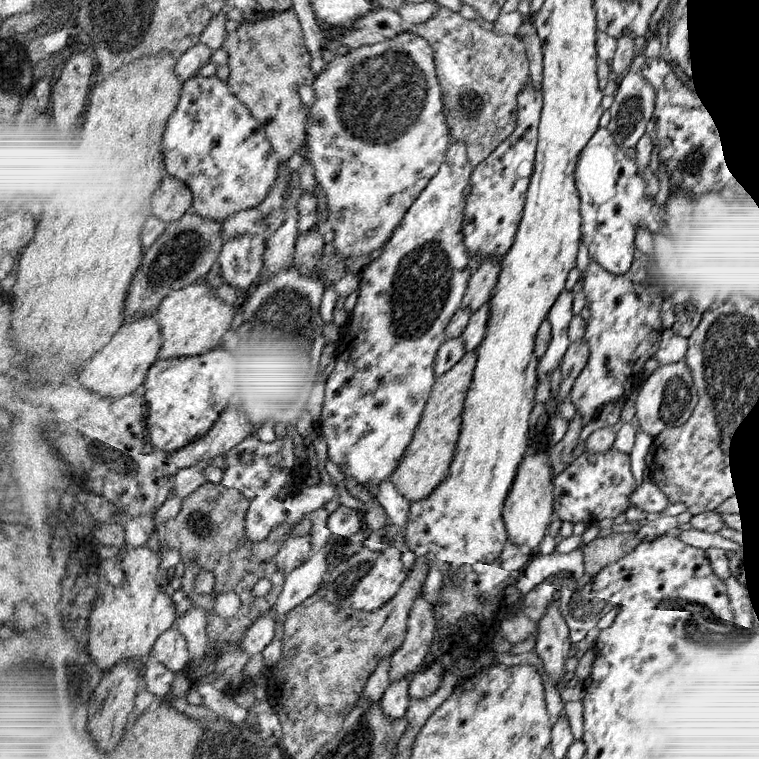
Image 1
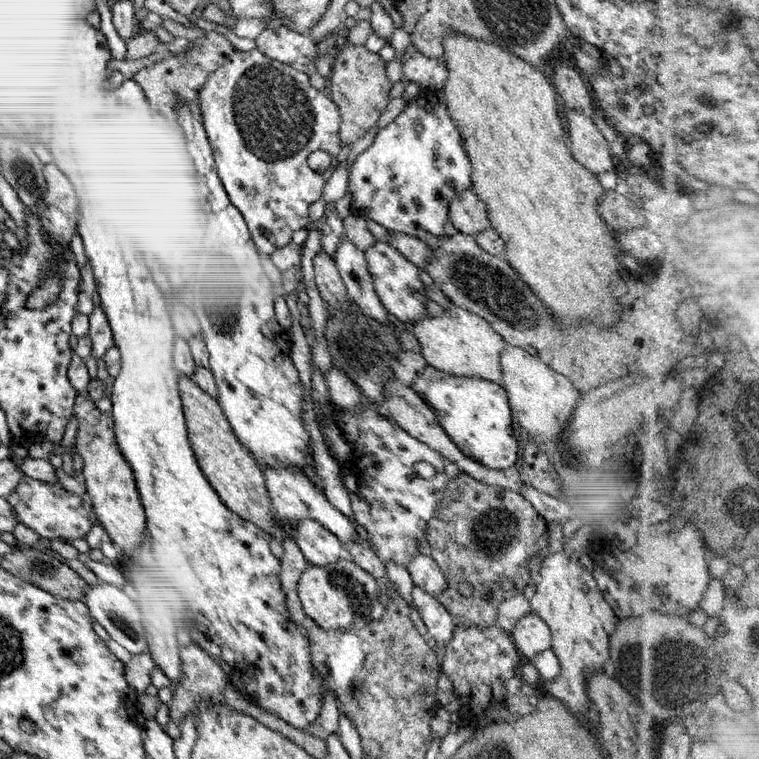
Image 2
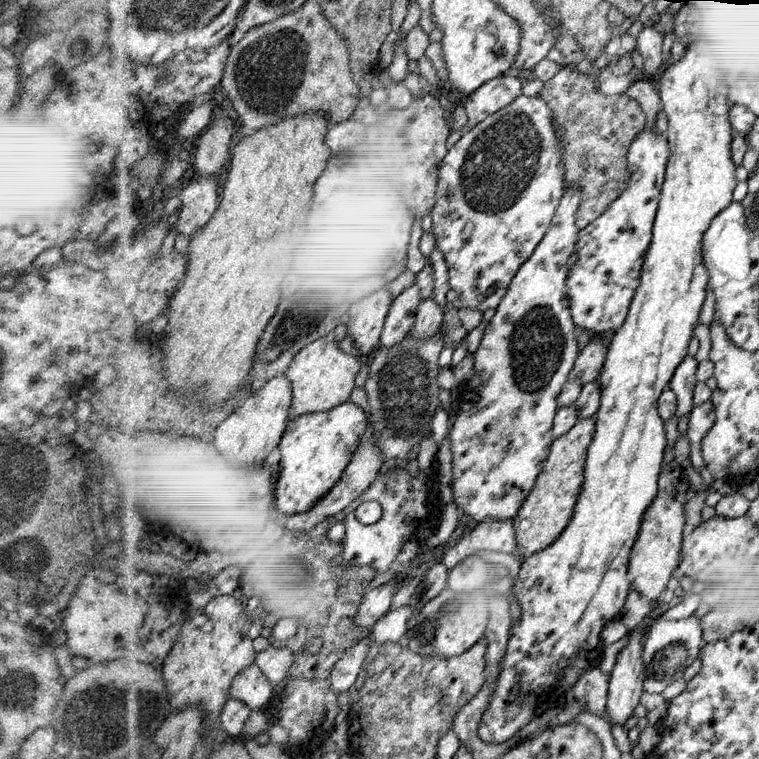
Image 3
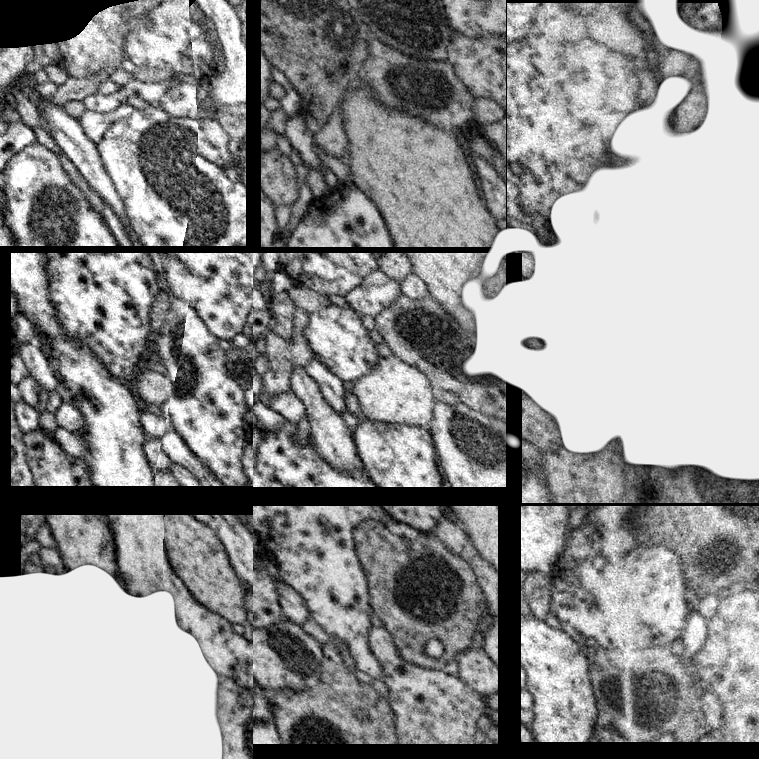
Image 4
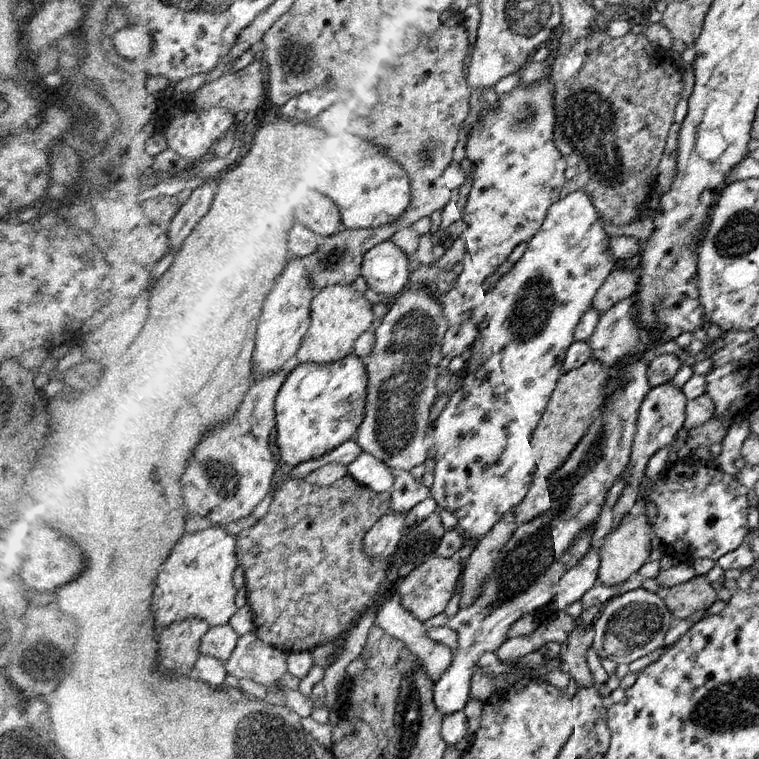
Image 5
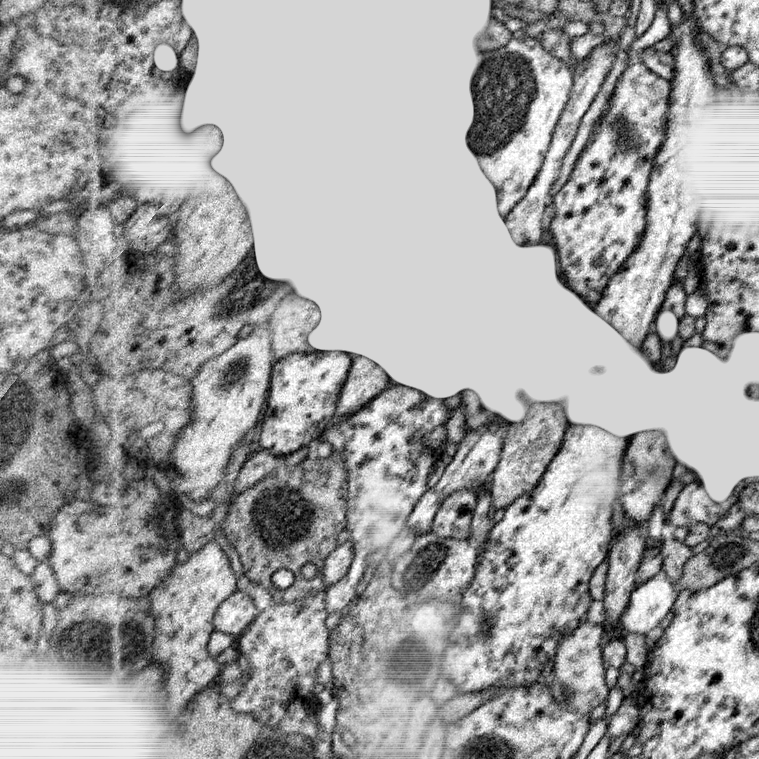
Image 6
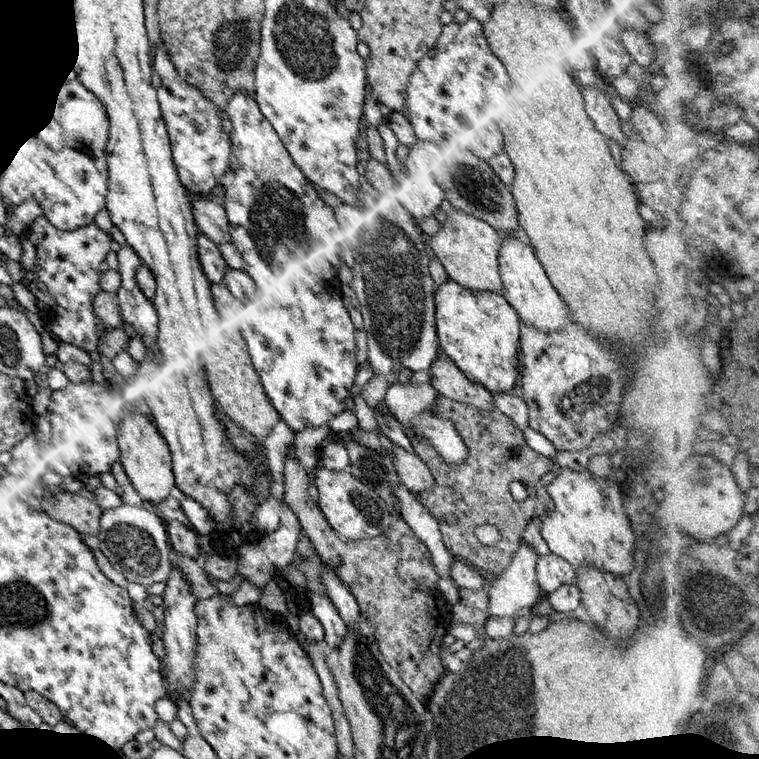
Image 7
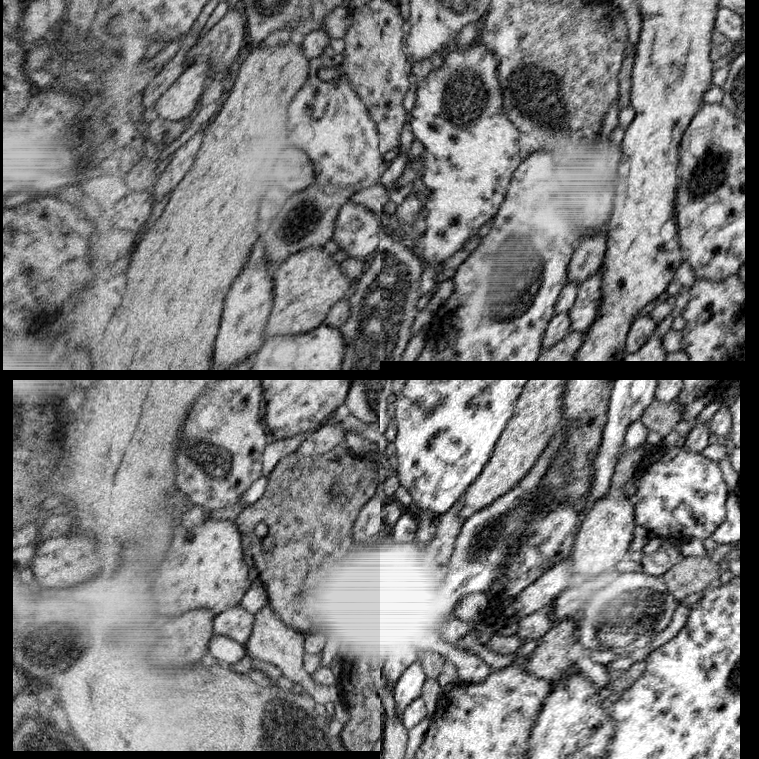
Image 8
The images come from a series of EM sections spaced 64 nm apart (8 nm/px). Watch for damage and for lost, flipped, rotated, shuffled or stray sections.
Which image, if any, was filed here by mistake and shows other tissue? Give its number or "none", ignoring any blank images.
none

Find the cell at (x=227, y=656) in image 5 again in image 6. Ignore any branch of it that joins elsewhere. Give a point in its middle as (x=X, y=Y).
(x=236, y=616)

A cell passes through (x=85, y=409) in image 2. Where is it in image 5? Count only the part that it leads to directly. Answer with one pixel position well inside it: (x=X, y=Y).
(x=627, y=548)

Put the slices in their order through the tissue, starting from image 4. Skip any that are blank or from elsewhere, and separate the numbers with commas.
4, 6, 2, 3, 1, 7, 8, 5

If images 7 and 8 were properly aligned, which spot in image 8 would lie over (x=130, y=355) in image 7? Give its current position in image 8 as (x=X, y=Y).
(x=638, y=430)

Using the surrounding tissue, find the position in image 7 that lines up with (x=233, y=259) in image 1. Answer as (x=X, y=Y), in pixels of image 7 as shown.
(x=431, y=196)

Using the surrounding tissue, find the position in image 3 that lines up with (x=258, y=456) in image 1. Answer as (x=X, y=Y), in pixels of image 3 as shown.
(x=382, y=511)

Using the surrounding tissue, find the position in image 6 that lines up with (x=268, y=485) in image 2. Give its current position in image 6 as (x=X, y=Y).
(x=495, y=464)

